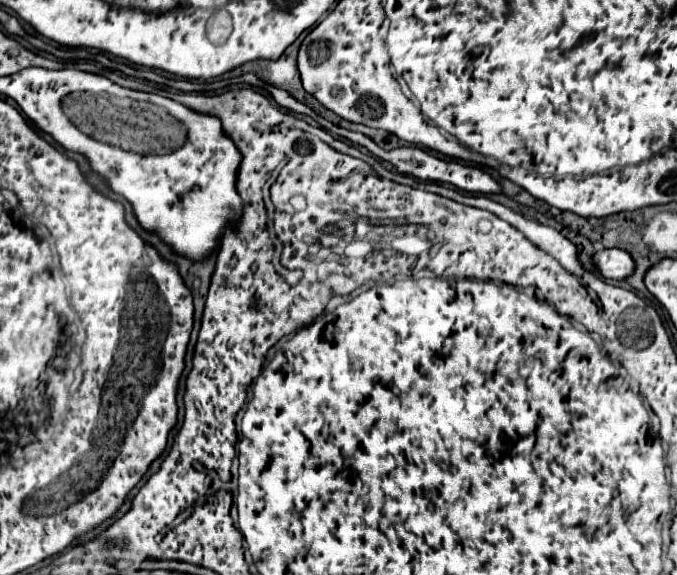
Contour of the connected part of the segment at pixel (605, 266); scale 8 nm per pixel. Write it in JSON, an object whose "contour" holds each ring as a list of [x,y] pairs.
{"contour":[[[599,248],[597,252],[593,252],[591,262],[601,272],[601,276],[611,280],[623,280],[635,268],[629,252],[621,248]]]}

